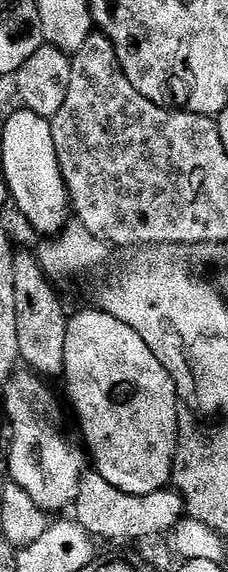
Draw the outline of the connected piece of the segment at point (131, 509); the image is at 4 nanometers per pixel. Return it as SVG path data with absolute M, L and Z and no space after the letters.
M94 469L85 470L74 504L75 511L74 519L80 524L80 528L97 540L109 539L112 543L148 539L151 535L162 534L163 531L171 532L176 523L186 515L184 497L179 491L165 489L145 495L122 493L114 489L114 485L110 485L110 481L106 481L106 477L102 477Z

